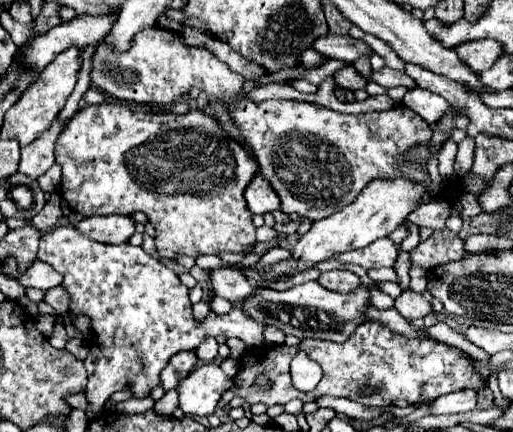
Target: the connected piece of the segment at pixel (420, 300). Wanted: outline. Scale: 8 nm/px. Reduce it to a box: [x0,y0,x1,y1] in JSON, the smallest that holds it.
[395,292,431,318]

